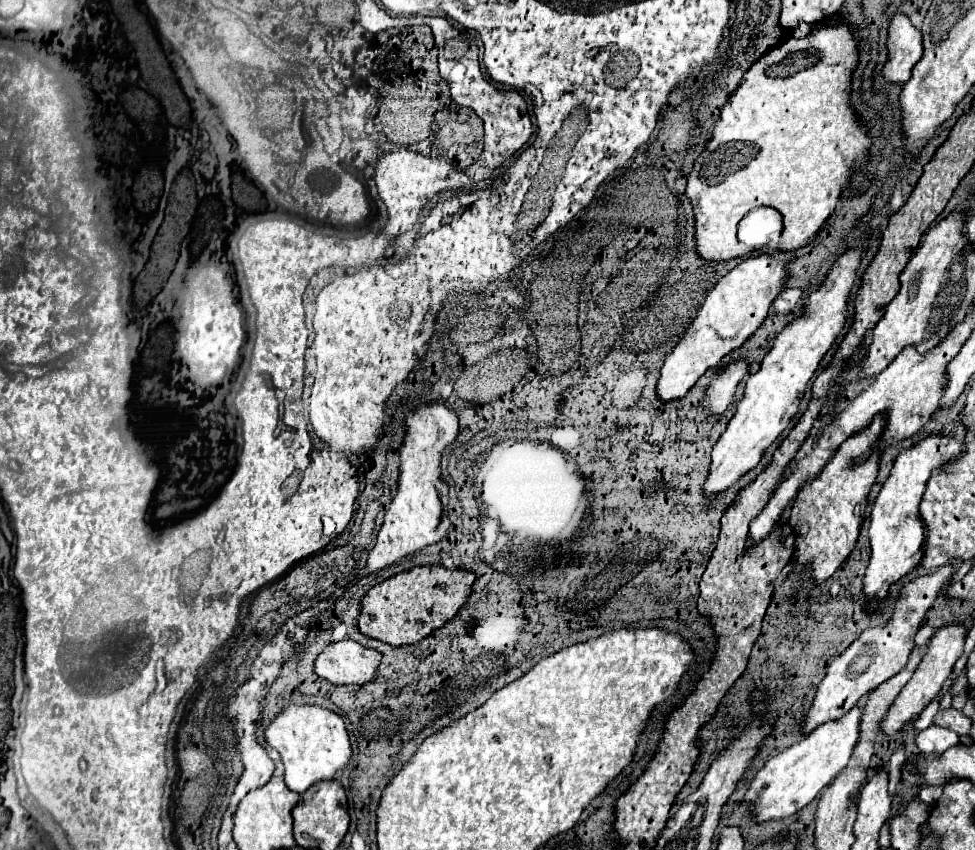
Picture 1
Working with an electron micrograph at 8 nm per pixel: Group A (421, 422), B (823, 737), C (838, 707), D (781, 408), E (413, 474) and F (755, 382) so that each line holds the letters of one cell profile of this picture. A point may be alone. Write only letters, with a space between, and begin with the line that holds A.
A E
B
C
D F

